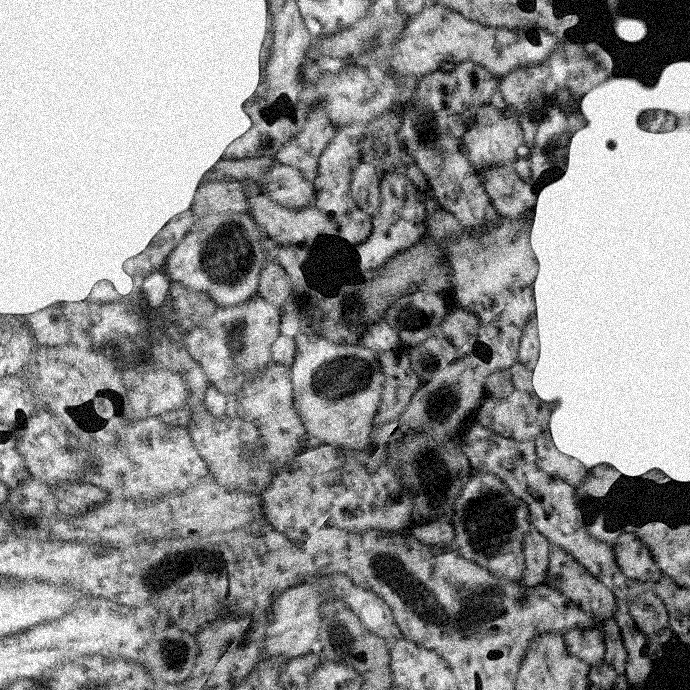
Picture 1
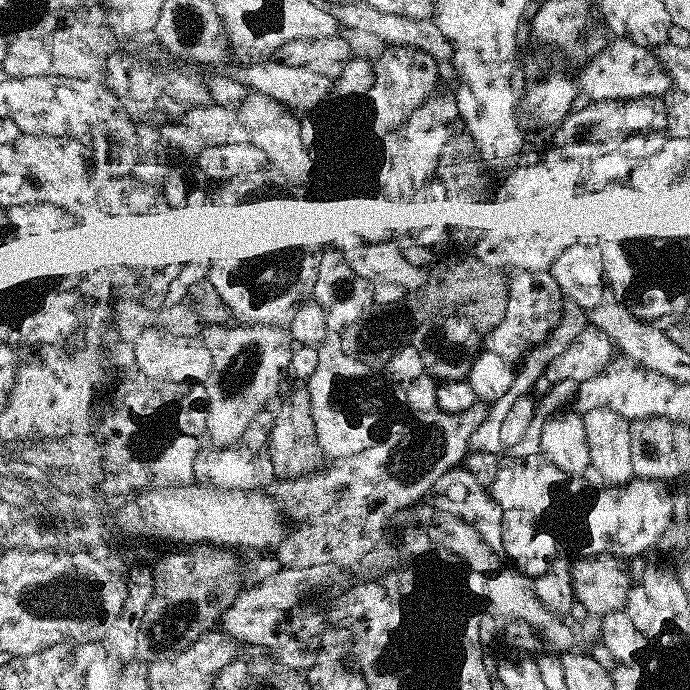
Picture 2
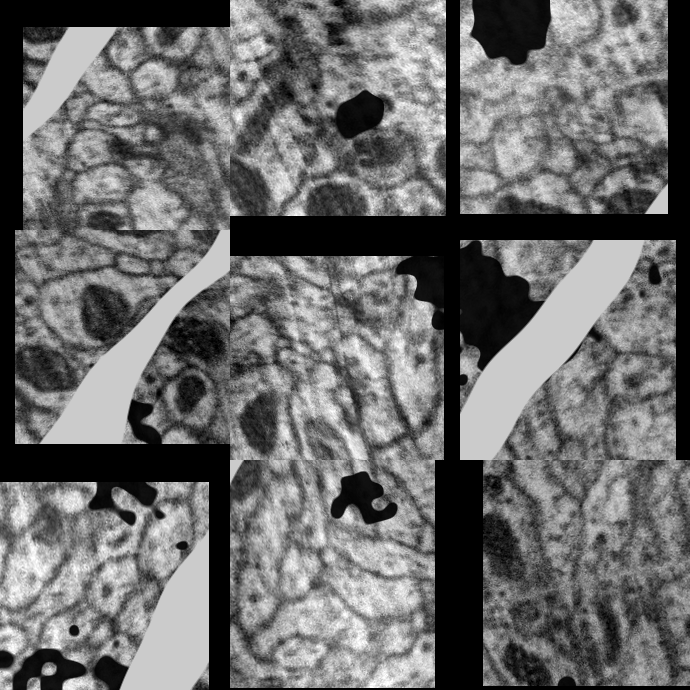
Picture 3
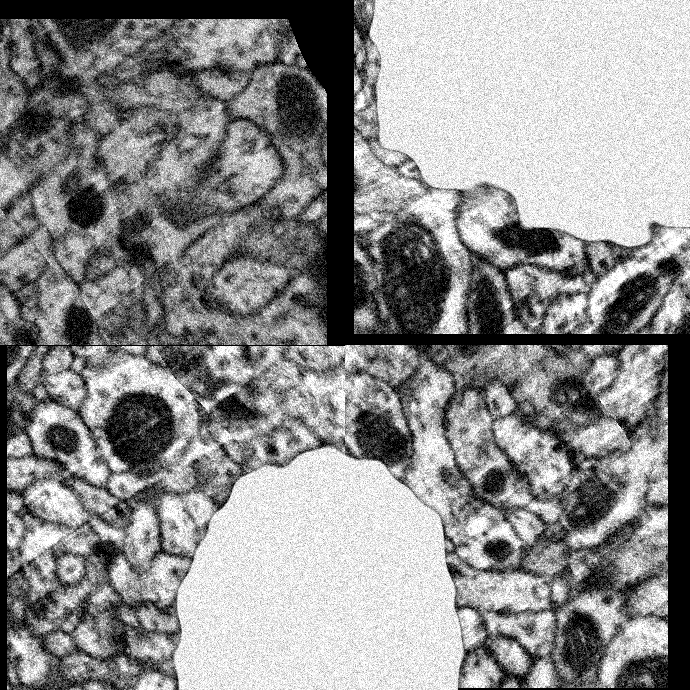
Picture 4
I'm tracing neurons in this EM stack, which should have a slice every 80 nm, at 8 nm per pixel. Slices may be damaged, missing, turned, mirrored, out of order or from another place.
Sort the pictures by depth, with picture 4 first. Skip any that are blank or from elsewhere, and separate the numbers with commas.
4, 2, 3, 1

